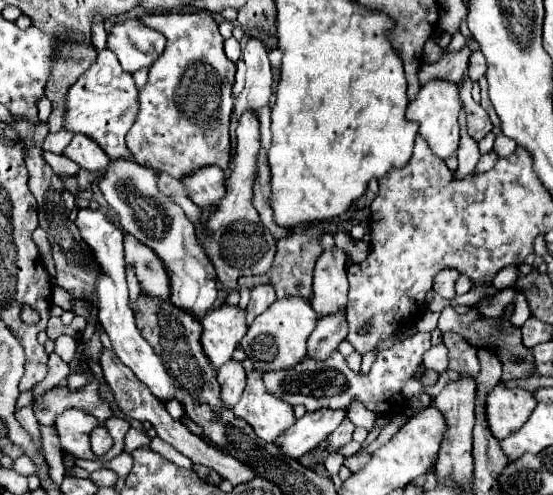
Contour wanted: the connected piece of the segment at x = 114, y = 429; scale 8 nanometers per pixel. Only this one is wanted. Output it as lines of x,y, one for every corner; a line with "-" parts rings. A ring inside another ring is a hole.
112,416
112,418
104,420
104,426
108,428
110,436
114,438
114,446
110,448
110,452
106,452
106,454
102,456
102,460
112,460
114,456
118,456
118,454
124,450
124,436
126,436
126,432
128,432
128,428
130,428
130,422
124,420
124,418

